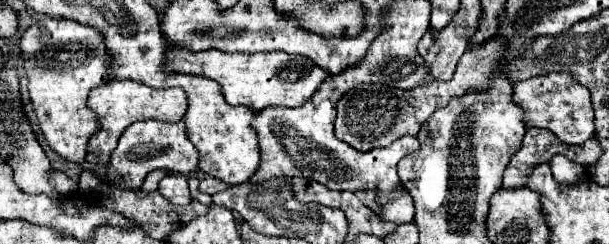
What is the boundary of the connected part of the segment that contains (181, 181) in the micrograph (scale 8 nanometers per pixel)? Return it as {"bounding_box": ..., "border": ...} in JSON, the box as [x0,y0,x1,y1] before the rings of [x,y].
{"bounding_box":[158,175,192,205],"border":[[[168,175],[160,181],[158,191],[174,205],[188,205],[192,201],[188,191],[188,179],[184,175]]]}

